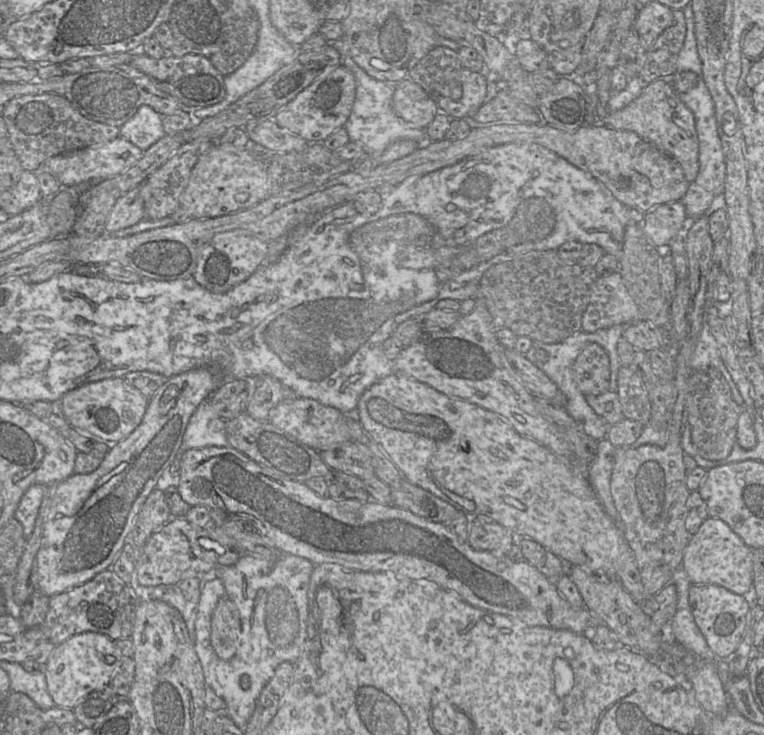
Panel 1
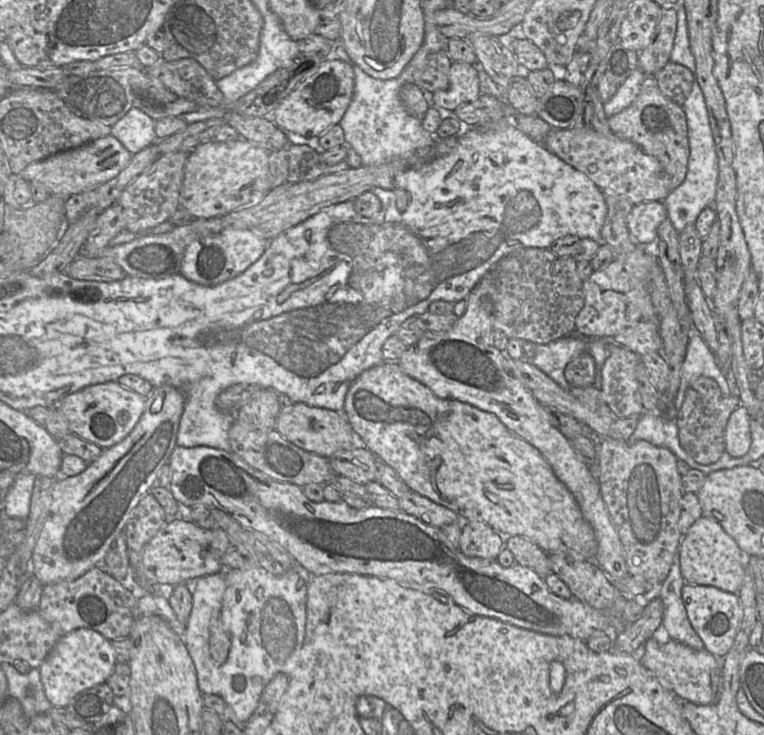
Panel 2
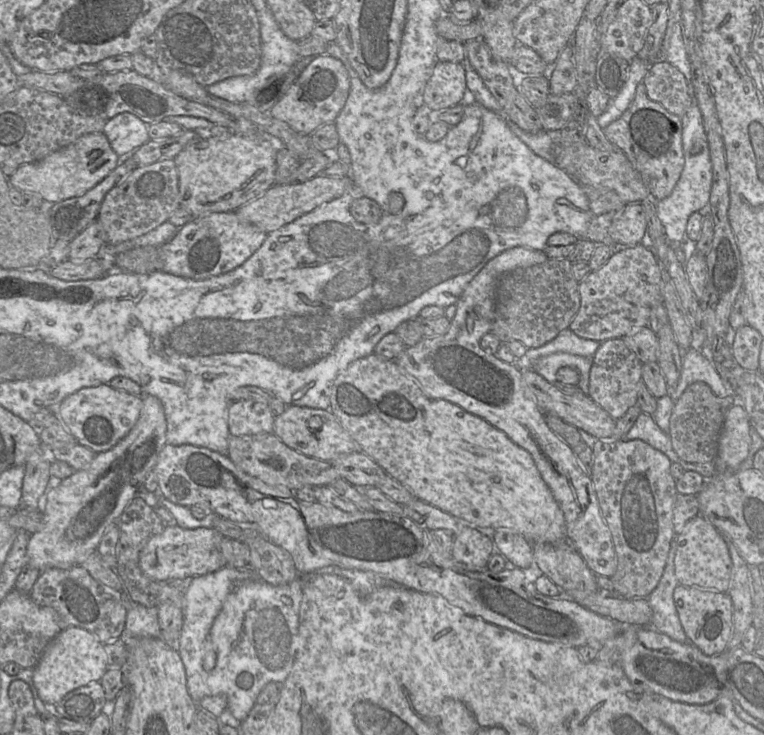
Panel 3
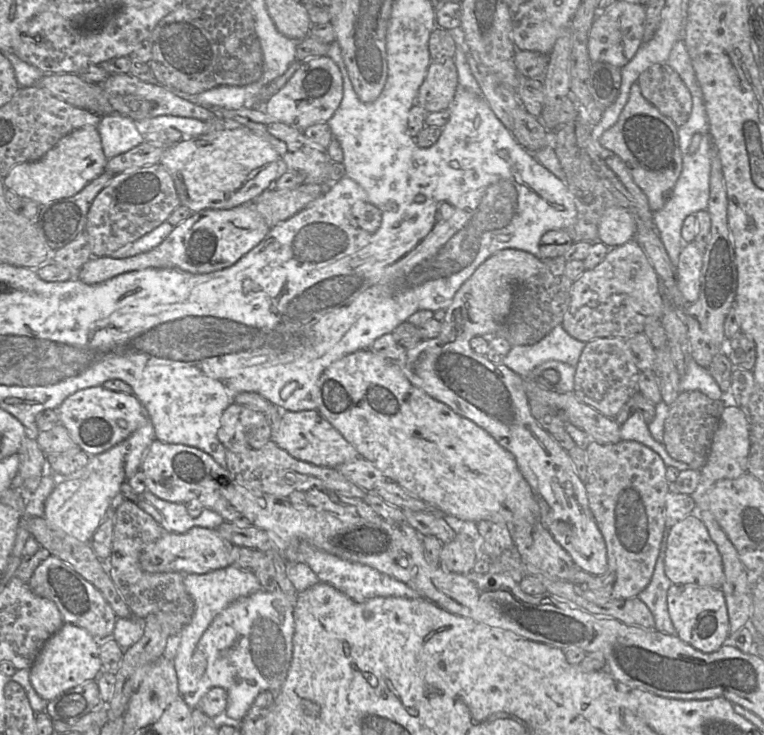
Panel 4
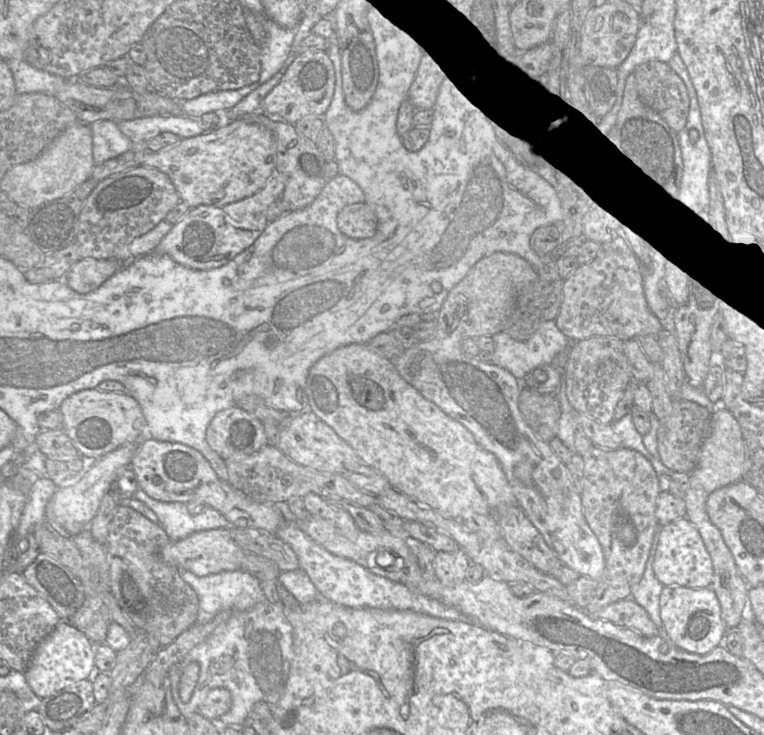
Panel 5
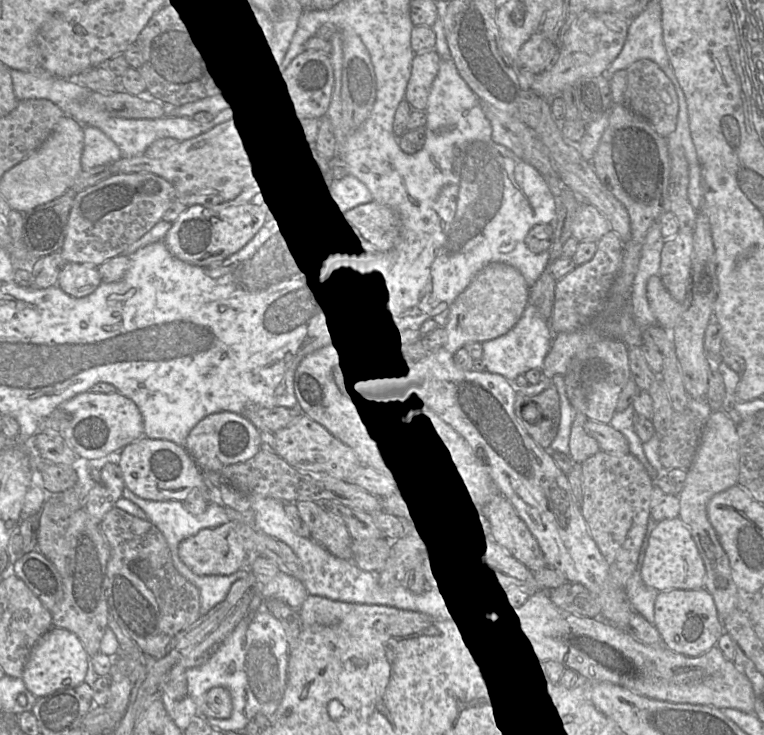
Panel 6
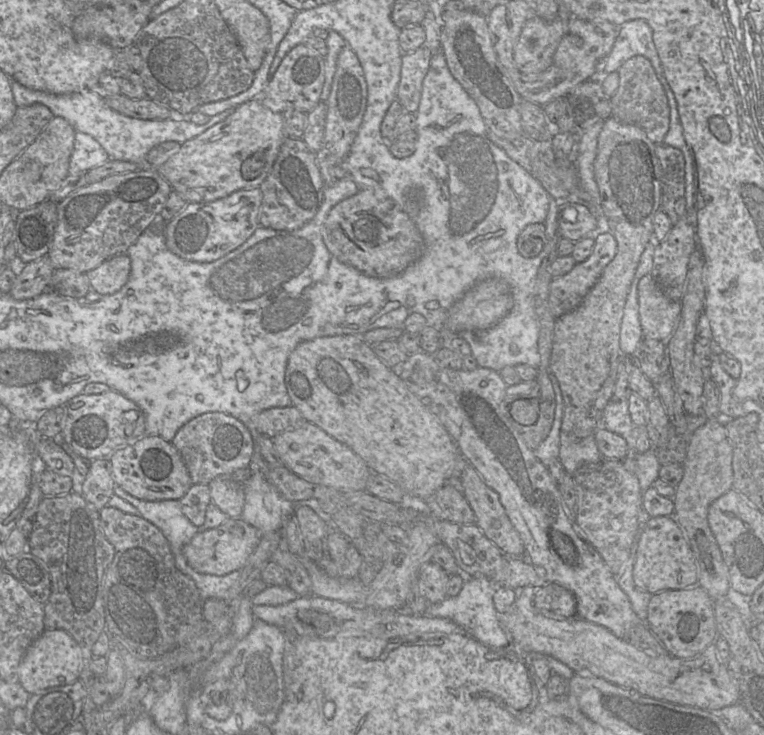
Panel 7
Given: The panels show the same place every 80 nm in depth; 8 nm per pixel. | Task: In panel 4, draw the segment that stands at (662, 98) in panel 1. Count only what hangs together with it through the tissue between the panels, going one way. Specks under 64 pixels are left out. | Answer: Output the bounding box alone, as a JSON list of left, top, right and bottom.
[599,81,682,212]

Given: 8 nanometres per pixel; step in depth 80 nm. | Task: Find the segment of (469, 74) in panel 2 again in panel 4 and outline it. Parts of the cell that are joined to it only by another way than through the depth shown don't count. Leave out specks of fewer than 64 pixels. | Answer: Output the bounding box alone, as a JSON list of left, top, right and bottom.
[416,59,458,112]

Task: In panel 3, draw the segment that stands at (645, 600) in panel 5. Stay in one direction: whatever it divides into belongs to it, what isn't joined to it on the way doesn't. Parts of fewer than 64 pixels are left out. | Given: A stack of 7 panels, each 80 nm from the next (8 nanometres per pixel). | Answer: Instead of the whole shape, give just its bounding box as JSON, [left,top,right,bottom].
[645,536,689,642]

